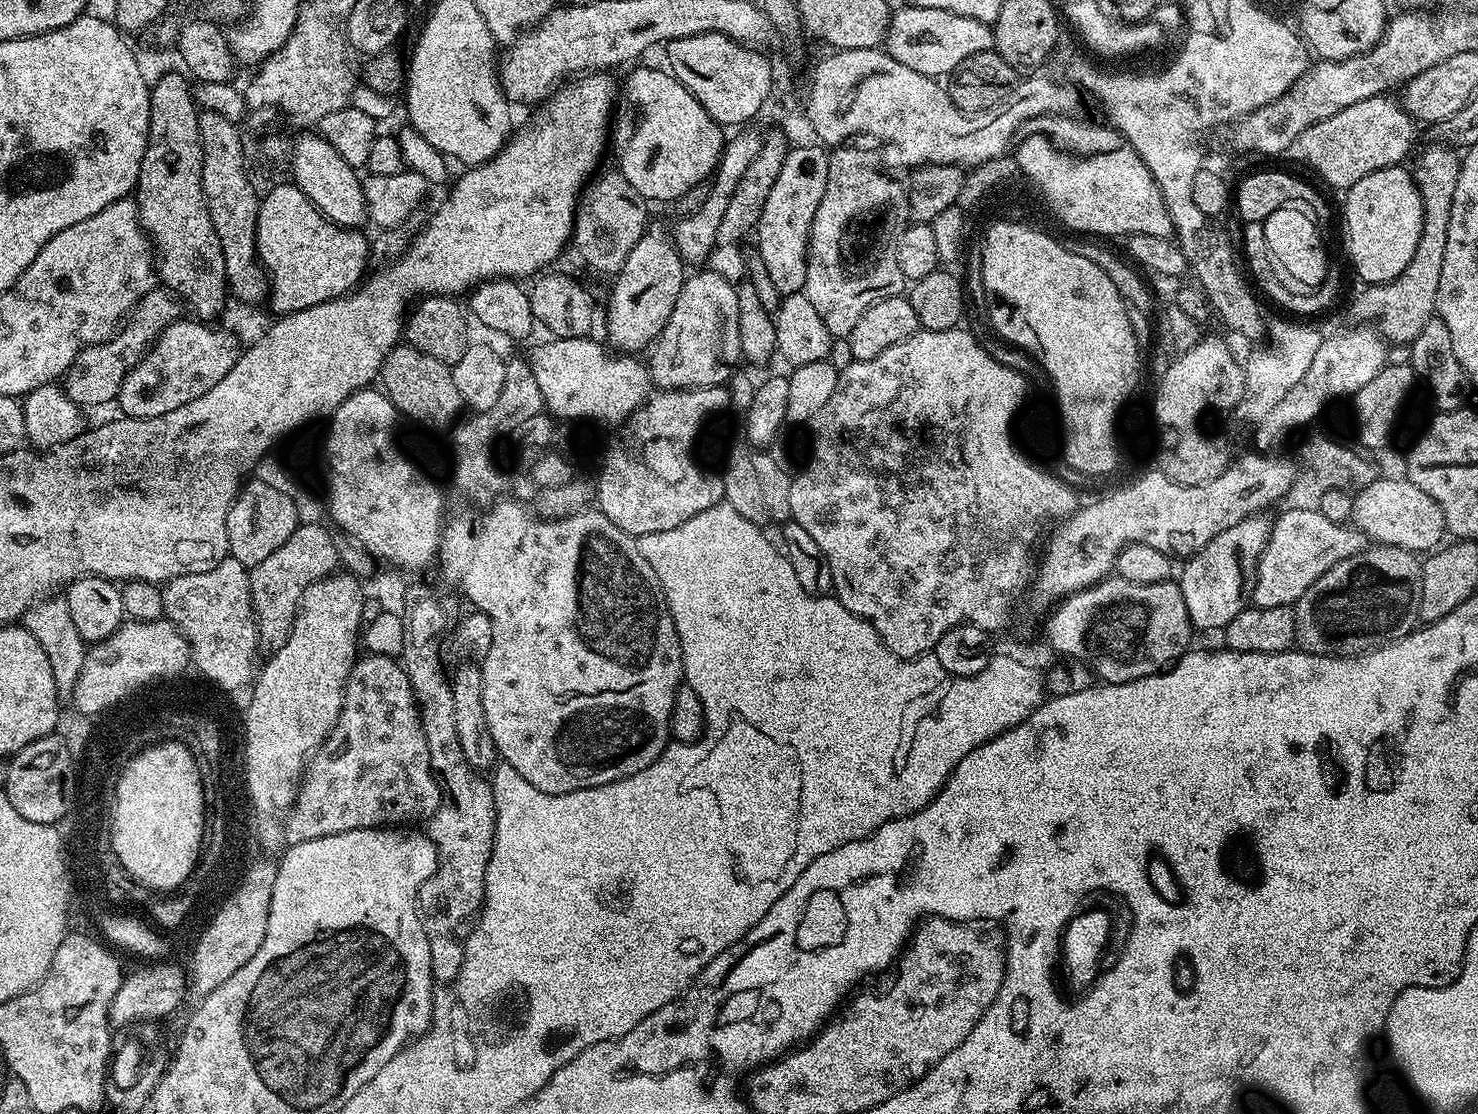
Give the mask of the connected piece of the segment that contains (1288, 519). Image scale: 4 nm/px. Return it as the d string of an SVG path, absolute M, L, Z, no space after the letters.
M1315 507L1288 508L1280 517L1272 520L1272 533L1256 567L1251 603L1257 608L1295 605L1296 600L1310 590L1313 582L1330 570L1330 566L1342 562L1342 558L1358 554L1365 546L1366 537L1355 526L1330 522L1330 518Z

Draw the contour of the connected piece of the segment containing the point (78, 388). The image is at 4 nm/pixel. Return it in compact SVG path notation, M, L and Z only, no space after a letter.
M157 286L149 290L132 309L130 319L117 331L115 336L100 344L87 345L77 354L62 377L64 393L75 404L81 406L108 403L111 405L115 401L116 395L119 394L128 371L152 347L152 343L160 335L160 331L173 324L181 312L181 305L167 288Z

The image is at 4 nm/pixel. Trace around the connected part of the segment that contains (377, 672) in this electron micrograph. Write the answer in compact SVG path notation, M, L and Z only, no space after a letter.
M361 655L348 675L340 716L304 769L296 799L282 821L283 839L288 844L297 844L359 828L412 826L415 820L431 820L439 805L440 783L432 774L430 750L426 750L426 734L420 725L416 695L412 693L401 661L390 656Z

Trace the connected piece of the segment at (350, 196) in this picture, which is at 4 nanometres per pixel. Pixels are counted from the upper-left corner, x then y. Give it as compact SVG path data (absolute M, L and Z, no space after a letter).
M300 134L290 148L290 161L292 160L291 183L298 185L302 194L314 202L316 209L328 220L341 224L343 228L356 228L360 223L368 220L368 207L364 197L364 185L357 169L351 168L319 134Z

